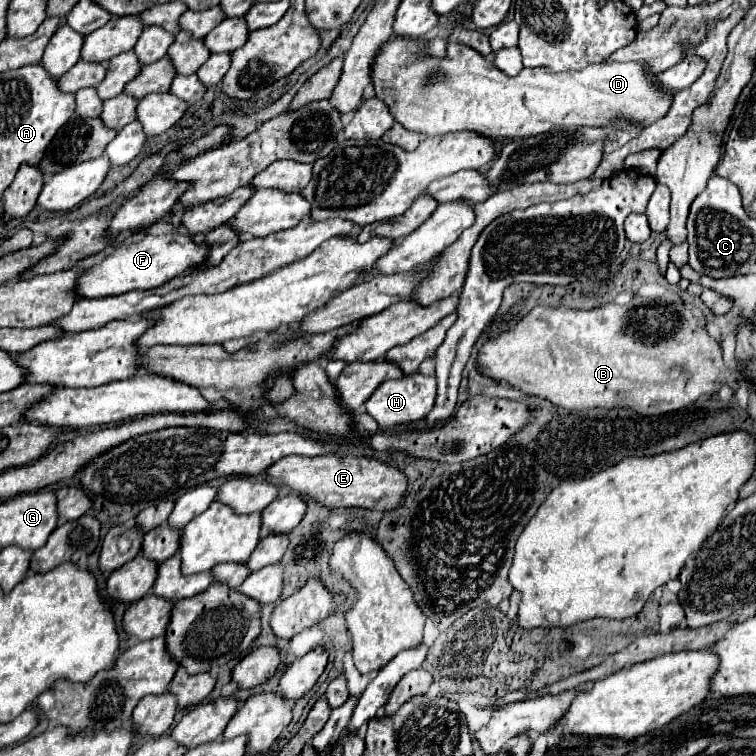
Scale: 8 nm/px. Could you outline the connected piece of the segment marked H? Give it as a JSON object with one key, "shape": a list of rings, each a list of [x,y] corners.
{"shape":[[[414,372],[410,376],[386,380],[384,384],[380,384],[366,400],[366,412],[378,422],[382,430],[388,430],[400,424],[412,424],[426,418],[428,412],[434,408],[434,400],[436,400],[436,378],[424,376],[422,372]]]}

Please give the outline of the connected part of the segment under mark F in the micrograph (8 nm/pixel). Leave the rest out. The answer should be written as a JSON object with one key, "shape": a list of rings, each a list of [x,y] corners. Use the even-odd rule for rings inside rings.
{"shape":[[[164,234],[164,236],[142,236],[130,242],[124,242],[114,248],[110,256],[102,262],[92,264],[76,280],[74,294],[78,298],[102,298],[118,296],[130,290],[150,290],[166,284],[168,280],[184,274],[188,268],[206,260],[206,244],[198,244],[192,236],[186,234]]]}

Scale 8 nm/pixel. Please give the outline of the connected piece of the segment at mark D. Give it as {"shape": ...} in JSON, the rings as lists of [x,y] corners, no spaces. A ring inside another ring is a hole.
{"shape":[[[394,36],[384,44],[382,52],[378,52],[376,56],[376,64],[372,68],[372,82],[376,86],[376,98],[380,98],[392,112],[394,120],[400,122],[404,128],[412,130],[412,132],[424,132],[426,136],[442,136],[448,132],[462,132],[462,130],[470,130],[470,132],[478,132],[490,140],[506,140],[506,138],[530,138],[530,136],[538,136],[548,132],[550,128],[558,126],[558,128],[568,128],[568,126],[608,126],[614,120],[638,120],[638,124],[652,124],[654,120],[658,120],[662,114],[666,114],[670,110],[672,100],[666,100],[666,96],[658,96],[658,92],[654,92],[654,88],[650,88],[650,78],[644,72],[644,68],[640,68],[640,64],[634,62],[626,62],[626,64],[600,64],[600,66],[586,66],[584,70],[570,70],[570,72],[552,72],[548,68],[524,68],[518,76],[508,78],[504,72],[500,72],[490,60],[486,60],[484,56],[478,56],[478,52],[474,52],[472,48],[466,48],[462,44],[448,44],[448,54],[442,60],[434,60],[432,56],[422,56],[422,60],[418,60],[418,48],[422,48],[424,40],[394,40]]]}

